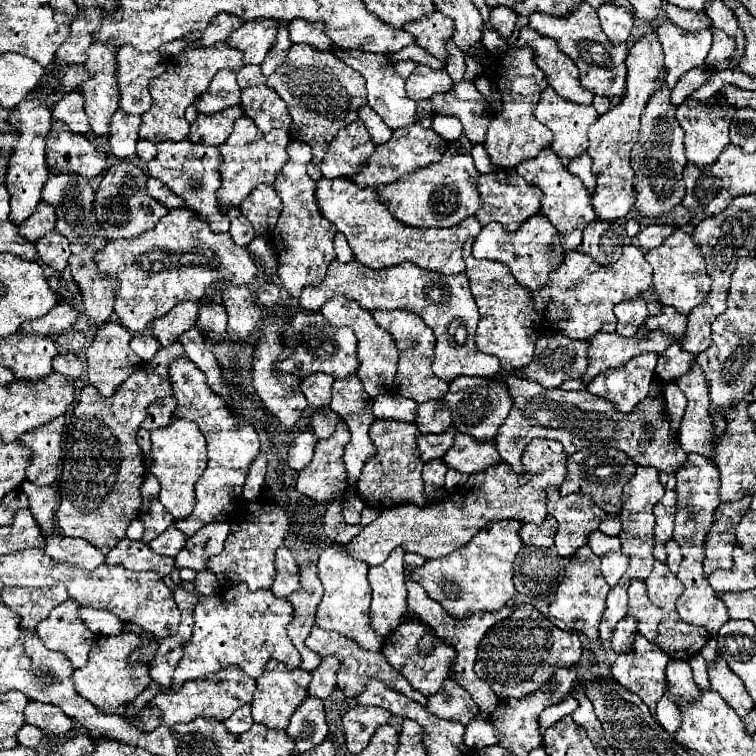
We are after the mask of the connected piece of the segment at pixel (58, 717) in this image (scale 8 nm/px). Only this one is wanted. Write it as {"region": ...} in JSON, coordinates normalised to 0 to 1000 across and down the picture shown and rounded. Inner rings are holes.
{"region":[[[37,927],[32,938],[32,951],[34,956],[56,964],[61,972],[87,972],[98,962],[95,951],[87,948],[74,933],[48,927]]]}

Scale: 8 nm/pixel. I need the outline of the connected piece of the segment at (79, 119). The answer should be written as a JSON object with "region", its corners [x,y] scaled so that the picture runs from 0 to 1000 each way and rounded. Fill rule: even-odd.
{"region":[[[95,120],[87,123],[69,144],[69,152],[79,160],[85,160],[95,176],[116,176],[119,173],[119,163],[116,163],[116,152],[111,149],[111,128],[106,120]]]}

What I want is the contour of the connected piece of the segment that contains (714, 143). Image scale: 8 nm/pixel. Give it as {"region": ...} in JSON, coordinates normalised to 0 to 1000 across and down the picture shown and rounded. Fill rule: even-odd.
{"region":[[[947,123],[934,134],[907,131],[897,142],[894,157],[897,157],[899,168],[905,171],[905,194],[907,194],[907,208],[910,208],[913,216],[918,216],[918,218],[939,218],[939,216],[944,216],[950,210],[950,205],[966,189],[963,171],[966,171],[966,160],[971,155],[971,147],[974,144],[960,134],[960,128],[955,123]]]}

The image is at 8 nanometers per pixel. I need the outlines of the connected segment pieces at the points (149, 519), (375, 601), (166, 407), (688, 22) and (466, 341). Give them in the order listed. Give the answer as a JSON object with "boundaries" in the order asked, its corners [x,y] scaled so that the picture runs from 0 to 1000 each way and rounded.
{"boundaries":[[[[193,628],[193,636],[187,644],[188,673],[185,673],[185,689],[190,694],[190,718],[198,718],[201,713],[206,713],[212,705],[217,705],[228,692],[230,684],[214,671],[209,655],[212,651],[212,639],[201,628]]],[[[521,726],[513,739],[500,747],[500,750],[489,750],[487,755],[487,769],[492,776],[492,800],[489,800],[489,827],[495,832],[495,837],[505,845],[516,843],[521,837],[521,832],[532,824],[532,816],[537,813],[540,803],[537,803],[537,771],[534,771],[534,726]]],[[[230,525],[204,530],[196,541],[196,552],[188,557],[183,567],[183,589],[190,599],[198,597],[198,573],[212,565],[222,565],[233,554],[233,533]]],[[[884,7],[881,20],[892,33],[897,33],[905,41],[939,38],[939,25],[937,25],[937,20],[931,15],[915,17],[915,15],[907,15],[907,12],[894,12],[894,7]]],[[[471,343],[458,351],[450,345],[439,345],[423,377],[401,382],[396,402],[405,410],[421,411],[434,396],[444,390],[458,390],[481,409],[537,409],[553,414],[561,422],[561,427],[571,433],[577,443],[571,491],[593,507],[608,496],[653,499],[653,493],[661,488],[661,480],[653,470],[638,467],[627,456],[632,406],[627,401],[627,393],[619,380],[619,366],[614,361],[585,364],[577,358],[556,356],[553,351],[545,348],[529,348],[521,353],[492,358],[476,351],[476,345]]]]}

